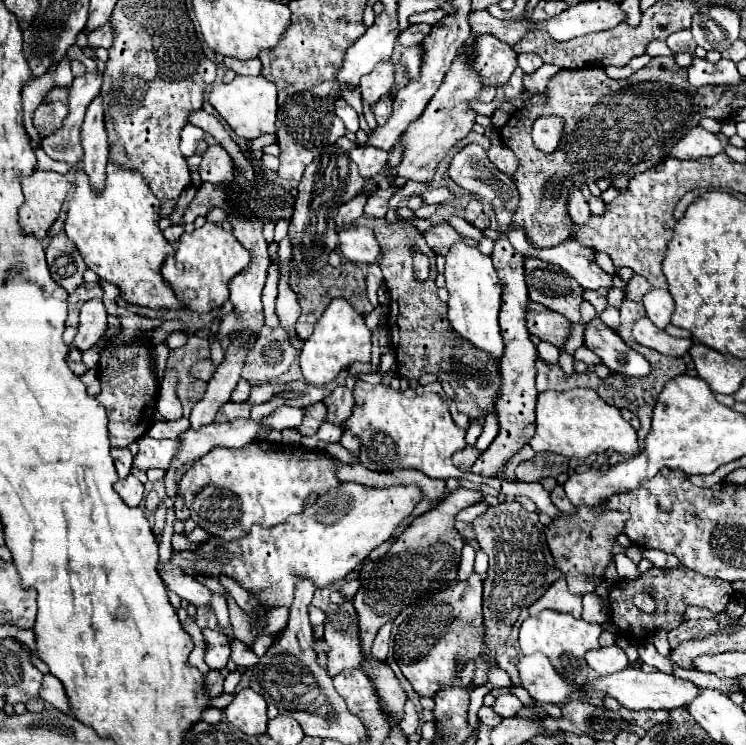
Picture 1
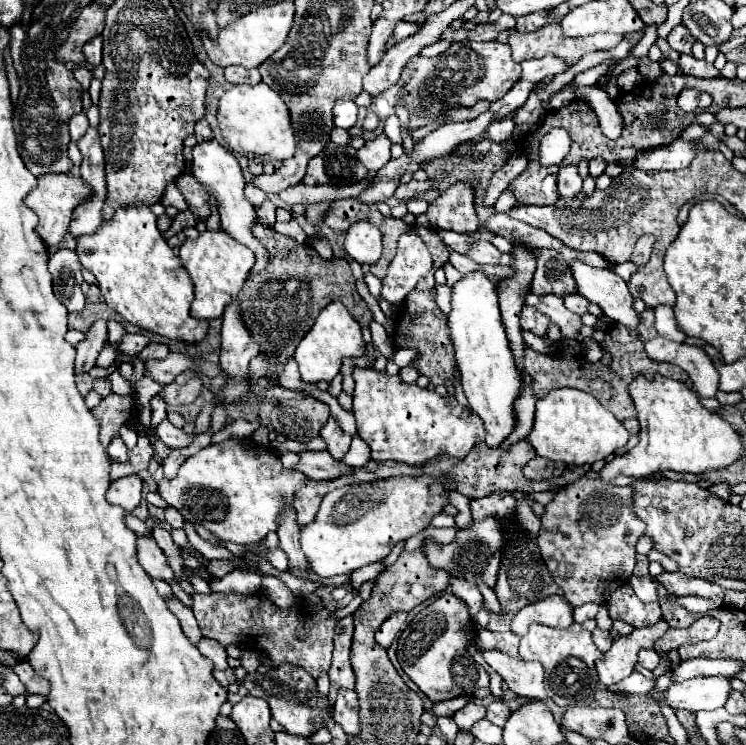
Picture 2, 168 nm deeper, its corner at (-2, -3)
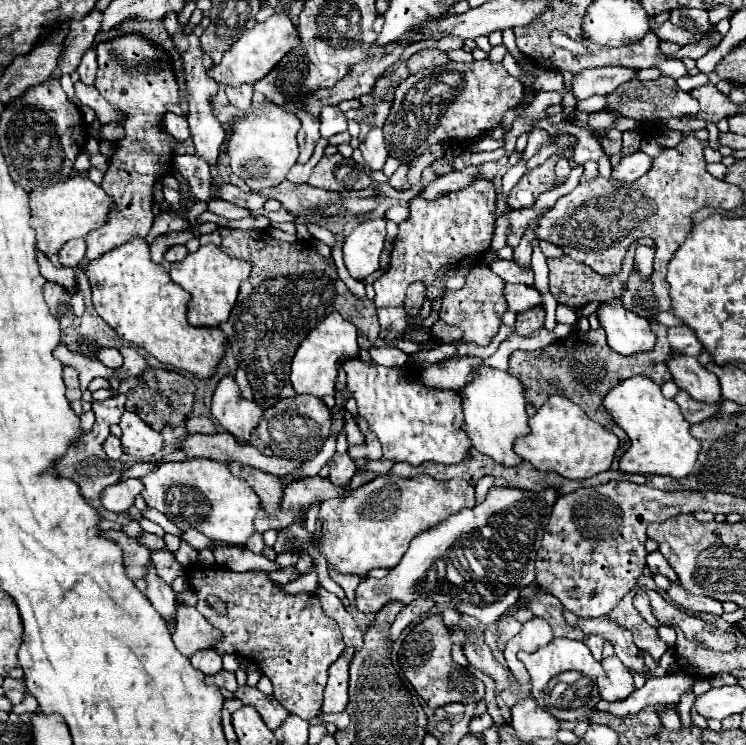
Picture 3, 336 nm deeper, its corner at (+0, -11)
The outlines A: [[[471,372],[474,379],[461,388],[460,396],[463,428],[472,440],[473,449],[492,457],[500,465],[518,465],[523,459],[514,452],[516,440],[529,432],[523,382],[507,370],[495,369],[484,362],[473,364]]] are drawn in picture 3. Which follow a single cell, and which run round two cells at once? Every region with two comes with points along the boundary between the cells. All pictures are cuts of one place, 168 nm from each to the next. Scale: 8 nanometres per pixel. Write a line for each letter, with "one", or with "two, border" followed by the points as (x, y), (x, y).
A: one

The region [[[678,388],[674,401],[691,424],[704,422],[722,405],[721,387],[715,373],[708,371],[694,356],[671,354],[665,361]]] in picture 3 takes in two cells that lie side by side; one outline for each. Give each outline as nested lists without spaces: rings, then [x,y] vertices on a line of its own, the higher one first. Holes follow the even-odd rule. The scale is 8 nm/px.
[[[675,353],[668,357],[665,364],[666,368],[670,370],[670,374],[675,380],[678,390],[686,391],[693,400],[710,404],[722,401],[719,379],[715,373],[708,371],[706,367],[702,366],[696,357]]]
[[[678,390],[676,397],[673,399],[683,411],[684,418],[691,424],[704,422],[705,419],[715,416],[722,405],[722,402],[710,404],[693,400],[684,390]]]

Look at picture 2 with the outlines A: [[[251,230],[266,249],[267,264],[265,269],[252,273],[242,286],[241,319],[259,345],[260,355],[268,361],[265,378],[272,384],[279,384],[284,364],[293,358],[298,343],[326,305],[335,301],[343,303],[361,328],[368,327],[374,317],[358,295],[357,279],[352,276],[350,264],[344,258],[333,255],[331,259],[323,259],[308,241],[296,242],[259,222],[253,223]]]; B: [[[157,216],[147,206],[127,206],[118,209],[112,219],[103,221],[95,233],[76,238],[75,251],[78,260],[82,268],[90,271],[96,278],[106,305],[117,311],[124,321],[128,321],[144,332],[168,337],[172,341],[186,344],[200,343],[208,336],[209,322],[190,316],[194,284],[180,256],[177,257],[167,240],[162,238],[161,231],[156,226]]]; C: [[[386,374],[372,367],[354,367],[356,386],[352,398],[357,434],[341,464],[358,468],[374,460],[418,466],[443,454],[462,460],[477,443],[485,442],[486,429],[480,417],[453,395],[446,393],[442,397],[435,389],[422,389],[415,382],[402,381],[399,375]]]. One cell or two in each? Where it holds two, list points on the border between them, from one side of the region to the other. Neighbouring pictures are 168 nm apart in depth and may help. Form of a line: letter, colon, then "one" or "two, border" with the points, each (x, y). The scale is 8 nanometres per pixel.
A: one
B: one
C: two, border (357, 433), (370, 449), (371, 459)

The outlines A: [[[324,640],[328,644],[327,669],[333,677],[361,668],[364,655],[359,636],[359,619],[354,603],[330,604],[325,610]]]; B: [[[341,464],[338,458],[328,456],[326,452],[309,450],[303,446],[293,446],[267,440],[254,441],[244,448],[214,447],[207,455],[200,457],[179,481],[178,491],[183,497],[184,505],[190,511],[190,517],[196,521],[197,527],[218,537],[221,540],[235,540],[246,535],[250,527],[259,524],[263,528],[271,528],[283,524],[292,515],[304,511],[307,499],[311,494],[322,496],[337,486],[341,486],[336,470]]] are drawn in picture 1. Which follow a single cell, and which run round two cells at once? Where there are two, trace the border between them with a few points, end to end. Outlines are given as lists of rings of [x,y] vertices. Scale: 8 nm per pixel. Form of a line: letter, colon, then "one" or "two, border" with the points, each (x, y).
A: one
B: one

